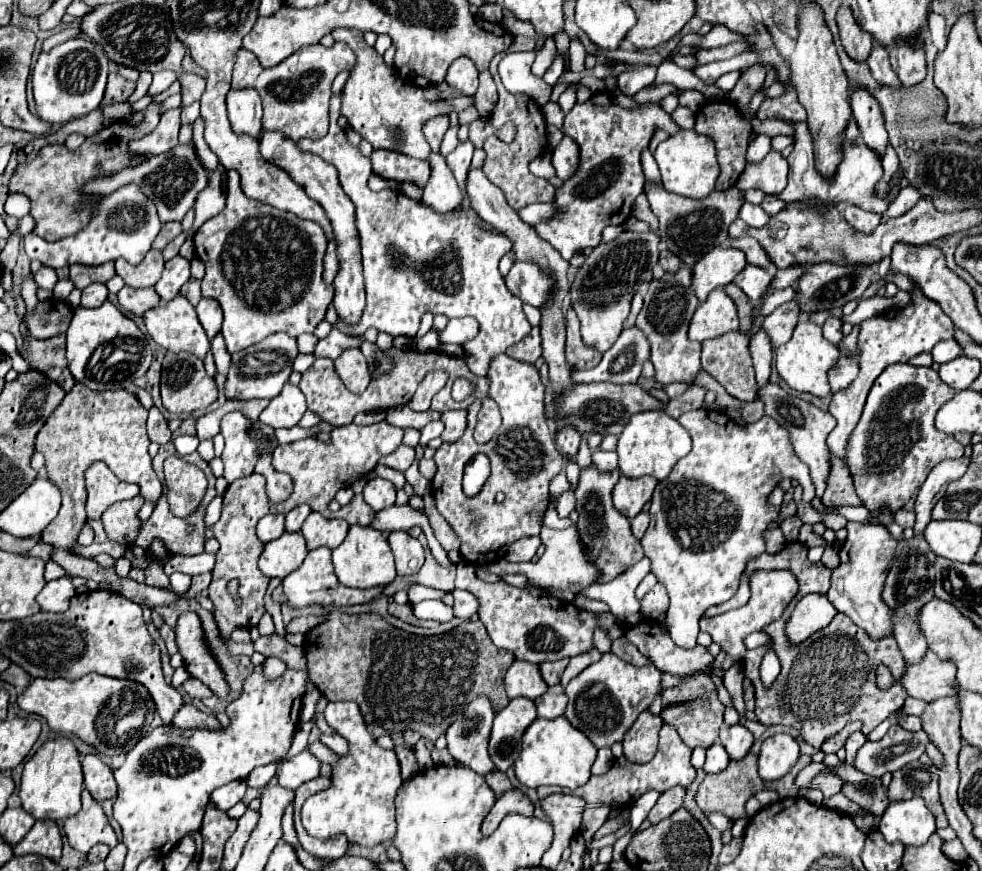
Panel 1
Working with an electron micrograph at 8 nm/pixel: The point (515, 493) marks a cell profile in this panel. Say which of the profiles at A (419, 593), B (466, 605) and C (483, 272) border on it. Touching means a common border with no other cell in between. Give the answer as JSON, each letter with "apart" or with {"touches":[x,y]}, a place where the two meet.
{"A":"apart","B":"apart","C":{"touches":[492,362]}}

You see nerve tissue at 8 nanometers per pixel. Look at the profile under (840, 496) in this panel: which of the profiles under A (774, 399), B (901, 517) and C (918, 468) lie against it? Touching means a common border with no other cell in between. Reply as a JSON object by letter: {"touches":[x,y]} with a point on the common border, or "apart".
{"A":{"touches":[826,476]},"B":"apart","C":{"touches":[852,482]}}

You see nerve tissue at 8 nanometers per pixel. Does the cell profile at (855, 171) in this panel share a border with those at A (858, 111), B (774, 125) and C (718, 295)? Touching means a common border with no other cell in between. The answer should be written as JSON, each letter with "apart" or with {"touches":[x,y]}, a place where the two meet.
{"A":{"touches":[871,147]},"B":{"touches":[791,126]},"C":"apart"}

